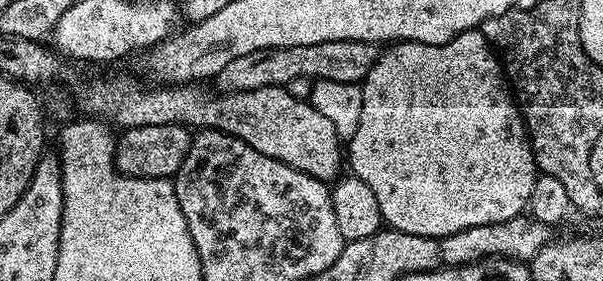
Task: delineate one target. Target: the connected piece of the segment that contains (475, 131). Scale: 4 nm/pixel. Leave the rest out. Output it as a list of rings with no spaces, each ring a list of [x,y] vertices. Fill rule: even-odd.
[[[467,29],[462,35],[450,39],[441,45],[427,45],[417,41],[397,41],[389,44],[388,49],[377,56],[374,67],[365,75],[362,82],[362,119],[358,119],[358,131],[346,145],[346,161],[352,164],[351,172],[378,199],[380,216],[385,226],[406,231],[406,235],[426,235],[441,237],[454,235],[454,231],[466,231],[466,227],[482,227],[486,223],[502,223],[521,216],[528,208],[530,191],[538,176],[536,156],[532,153],[532,143],[528,136],[528,127],[520,116],[520,107],[516,104],[510,86],[504,76],[502,62],[479,29]]]

